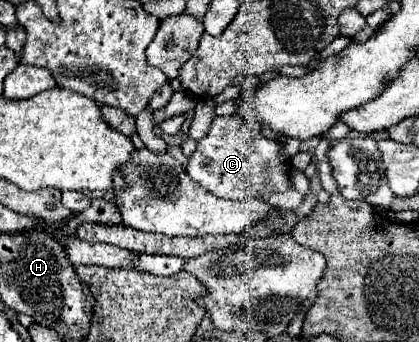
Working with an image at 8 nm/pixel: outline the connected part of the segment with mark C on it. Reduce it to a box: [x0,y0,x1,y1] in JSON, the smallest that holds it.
[186,114,290,200]

